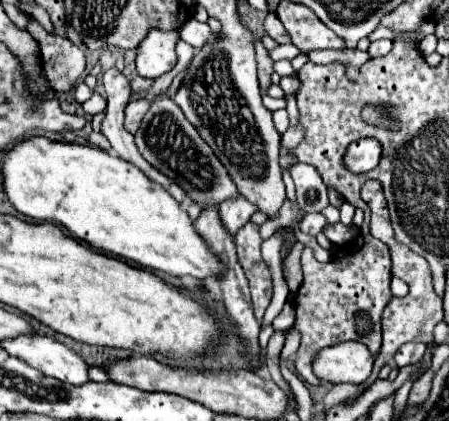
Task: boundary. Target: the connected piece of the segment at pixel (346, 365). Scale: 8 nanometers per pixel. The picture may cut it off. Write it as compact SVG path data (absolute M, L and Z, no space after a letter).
M344 342L320 350L312 368L322 382L362 384L372 374L374 356L360 342Z

